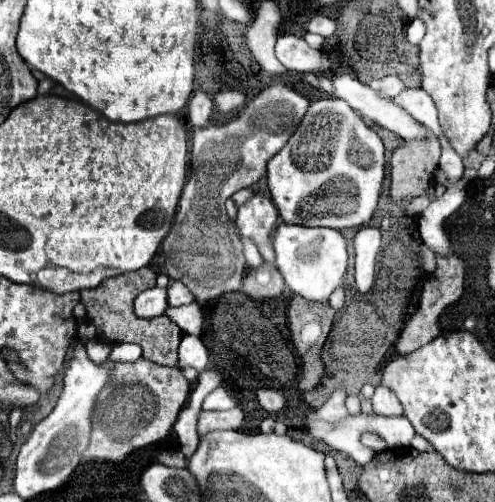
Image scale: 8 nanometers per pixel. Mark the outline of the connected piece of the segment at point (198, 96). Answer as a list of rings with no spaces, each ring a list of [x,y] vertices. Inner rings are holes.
[[[202,89],[194,91],[192,99],[188,101],[188,121],[190,121],[190,125],[194,129],[206,127],[210,123],[212,109],[214,109],[212,97],[206,91],[202,91]]]

